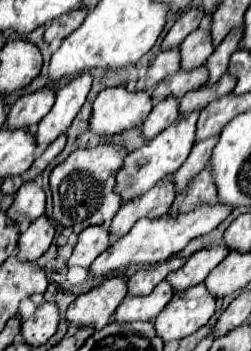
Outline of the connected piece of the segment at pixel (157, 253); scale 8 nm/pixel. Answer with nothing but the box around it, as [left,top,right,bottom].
[90,203,232,277]

